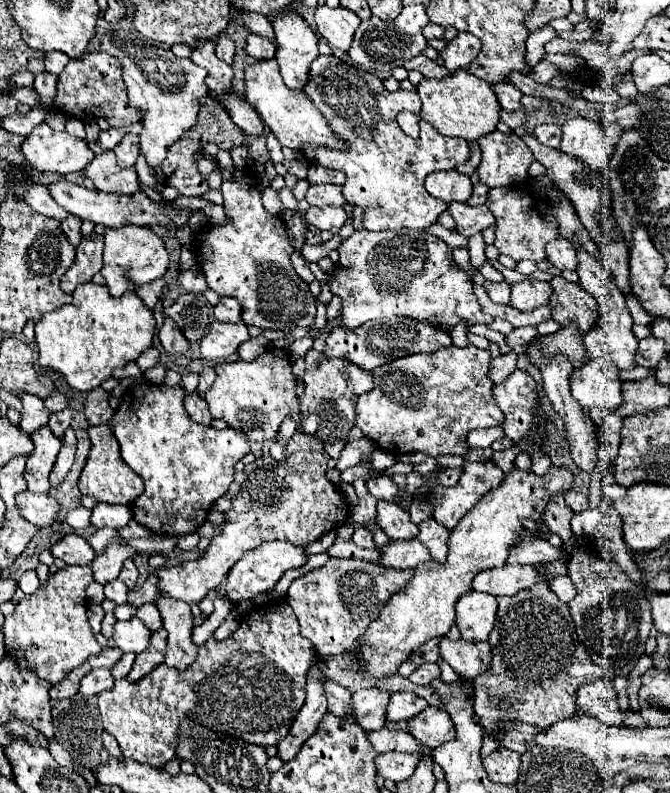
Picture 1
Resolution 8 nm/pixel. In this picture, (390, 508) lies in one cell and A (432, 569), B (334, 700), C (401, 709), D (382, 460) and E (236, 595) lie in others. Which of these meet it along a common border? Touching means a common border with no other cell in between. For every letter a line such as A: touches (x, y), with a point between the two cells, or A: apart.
A: apart
B: apart
C: apart
D: apart
E: apart

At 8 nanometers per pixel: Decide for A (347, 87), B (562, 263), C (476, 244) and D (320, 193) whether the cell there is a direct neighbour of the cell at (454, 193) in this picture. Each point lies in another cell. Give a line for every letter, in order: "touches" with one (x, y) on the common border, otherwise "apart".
A: touches (433, 194)
B: apart
C: apart
D: apart

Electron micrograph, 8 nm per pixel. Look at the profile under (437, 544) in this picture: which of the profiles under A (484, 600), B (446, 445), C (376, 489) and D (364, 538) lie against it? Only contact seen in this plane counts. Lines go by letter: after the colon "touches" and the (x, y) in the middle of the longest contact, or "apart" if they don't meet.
A: apart
B: apart
C: apart
D: apart

